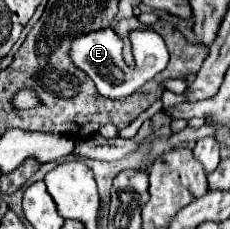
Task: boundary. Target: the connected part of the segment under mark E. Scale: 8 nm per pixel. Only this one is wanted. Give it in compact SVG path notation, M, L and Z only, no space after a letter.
M100 29L100 31L84 33L84 35L78 35L74 39L72 61L74 61L74 65L78 65L82 71L86 71L90 75L90 79L96 83L96 89L102 97L124 99L146 83L146 79L138 79L134 75L134 71L124 63L122 49L124 49L124 43L112 29Z

